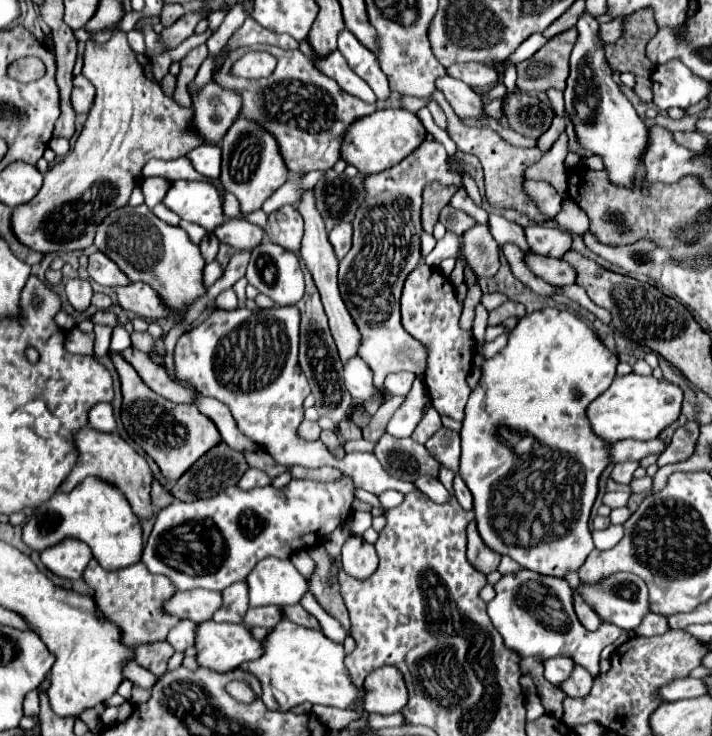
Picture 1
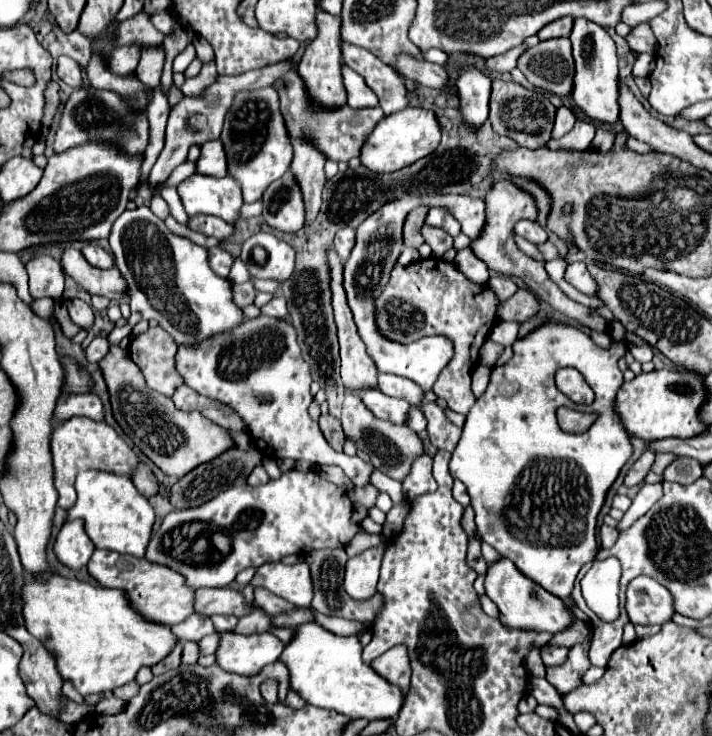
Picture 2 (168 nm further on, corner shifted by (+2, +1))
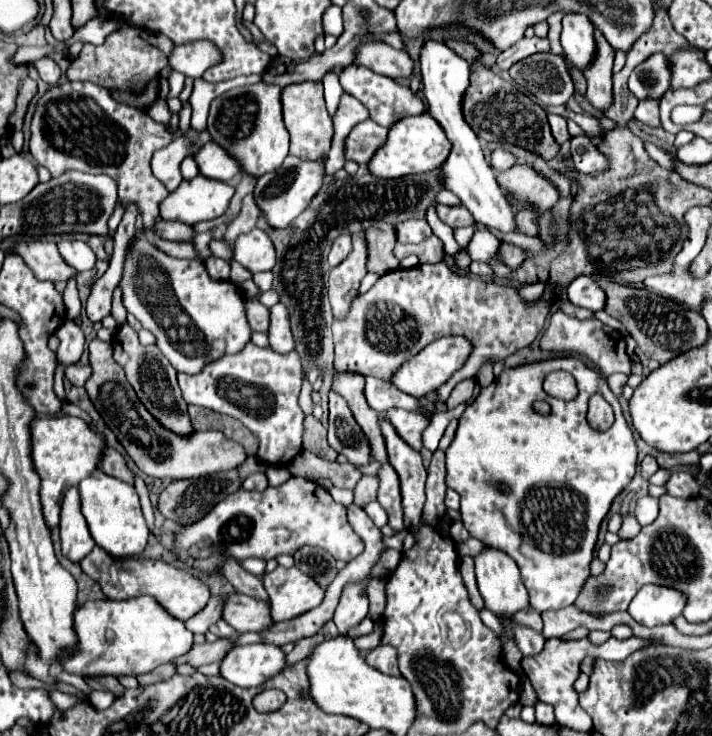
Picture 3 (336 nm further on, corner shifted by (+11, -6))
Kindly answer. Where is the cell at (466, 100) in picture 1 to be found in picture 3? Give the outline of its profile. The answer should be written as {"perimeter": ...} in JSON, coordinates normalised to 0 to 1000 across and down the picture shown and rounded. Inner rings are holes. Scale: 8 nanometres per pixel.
{"perimeter":[[[517,57],[500,68],[494,82],[500,90],[520,92],[528,101],[539,101],[548,106],[570,106],[579,103],[579,79],[567,68],[556,68],[539,57]]]}

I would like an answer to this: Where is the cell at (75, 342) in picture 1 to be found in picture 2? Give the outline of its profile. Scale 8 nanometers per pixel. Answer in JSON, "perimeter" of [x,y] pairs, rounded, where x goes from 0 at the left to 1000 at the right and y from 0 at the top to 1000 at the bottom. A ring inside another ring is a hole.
{"perimeter":[[[133,458],[133,461],[122,469],[122,474],[119,474],[122,490],[125,490],[125,493],[139,493],[139,488],[147,485],[150,474],[153,474],[150,461],[147,461],[147,458]]]}

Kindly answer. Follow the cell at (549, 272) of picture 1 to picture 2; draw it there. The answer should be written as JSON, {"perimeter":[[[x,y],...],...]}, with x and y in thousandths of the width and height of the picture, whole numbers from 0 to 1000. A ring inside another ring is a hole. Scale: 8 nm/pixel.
{"perimeter":[[[816,355],[799,357],[794,365],[794,382],[799,382],[810,395],[822,398],[822,401],[833,401],[838,395],[838,385],[833,382],[833,376],[824,368],[824,360]]]}

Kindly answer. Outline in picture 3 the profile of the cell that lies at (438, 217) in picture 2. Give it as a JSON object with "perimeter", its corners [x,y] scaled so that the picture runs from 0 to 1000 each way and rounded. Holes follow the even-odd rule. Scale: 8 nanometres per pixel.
{"perimeter":[[[570,299],[556,304],[556,329],[562,332],[587,332],[601,321],[607,321],[607,313],[598,299]]]}

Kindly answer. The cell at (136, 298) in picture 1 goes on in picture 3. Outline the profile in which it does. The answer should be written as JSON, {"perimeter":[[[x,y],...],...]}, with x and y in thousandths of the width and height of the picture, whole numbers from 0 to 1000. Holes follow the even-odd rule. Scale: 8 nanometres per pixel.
{"perimeter":[[[67,319],[62,323],[31,325],[17,337],[25,348],[31,348],[34,359],[39,359],[39,364],[45,364],[48,375],[53,380],[73,380],[73,383],[93,383],[98,380],[107,370],[87,353],[87,348],[81,345],[80,329],[84,321]]]}

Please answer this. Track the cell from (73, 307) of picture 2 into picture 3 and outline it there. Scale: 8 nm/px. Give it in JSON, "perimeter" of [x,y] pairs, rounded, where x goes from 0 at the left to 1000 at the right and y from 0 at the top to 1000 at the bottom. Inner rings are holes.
{"perimeter":[[[93,435],[81,448],[79,457],[84,459],[84,473],[79,478],[79,495],[96,500],[107,495],[118,476],[118,454],[115,446],[107,443],[101,435]]]}

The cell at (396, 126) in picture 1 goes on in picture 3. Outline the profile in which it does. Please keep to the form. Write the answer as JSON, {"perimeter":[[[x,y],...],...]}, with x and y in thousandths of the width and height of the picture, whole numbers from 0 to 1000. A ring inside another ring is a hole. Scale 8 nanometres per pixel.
{"perimeter":[[[601,152],[587,158],[570,158],[548,174],[545,193],[520,217],[520,231],[534,242],[562,242],[562,239],[601,234],[618,228],[626,220],[632,201],[635,196],[624,185],[624,177]]]}

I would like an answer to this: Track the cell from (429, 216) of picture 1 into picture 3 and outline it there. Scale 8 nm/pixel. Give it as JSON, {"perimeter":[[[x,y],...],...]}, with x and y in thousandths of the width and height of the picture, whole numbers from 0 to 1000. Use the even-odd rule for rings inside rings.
{"perimeter":[[[522,304],[511,315],[511,329],[517,332],[517,370],[542,372],[559,364],[559,353],[551,348],[551,337],[556,332],[556,318],[551,304]]]}

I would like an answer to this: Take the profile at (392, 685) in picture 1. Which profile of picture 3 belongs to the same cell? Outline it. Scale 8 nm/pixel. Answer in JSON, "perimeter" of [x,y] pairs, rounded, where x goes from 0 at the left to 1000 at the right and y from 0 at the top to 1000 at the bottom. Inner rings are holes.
{"perimeter":[[[531,878],[514,889],[514,899],[528,905],[534,913],[545,913],[548,918],[562,918],[559,913],[559,886],[553,878]]]}

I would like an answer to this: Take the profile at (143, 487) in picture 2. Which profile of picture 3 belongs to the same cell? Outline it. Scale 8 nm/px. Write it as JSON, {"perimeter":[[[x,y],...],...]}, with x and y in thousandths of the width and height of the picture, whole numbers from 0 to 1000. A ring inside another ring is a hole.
{"perimeter":[[[146,606],[146,614],[143,614],[143,625],[138,630],[138,639],[160,647],[160,649],[169,649],[180,658],[188,658],[188,644],[183,641],[183,636],[177,633],[174,622],[154,606]]]}

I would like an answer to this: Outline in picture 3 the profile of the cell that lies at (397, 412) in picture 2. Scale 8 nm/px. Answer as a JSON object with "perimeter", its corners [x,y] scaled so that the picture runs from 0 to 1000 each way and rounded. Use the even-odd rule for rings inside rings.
{"perimeter":[[[548,554],[542,560],[542,568],[551,573],[562,595],[576,603],[581,611],[593,611],[593,587],[604,576],[604,571],[596,571],[587,560],[573,560],[565,554]]]}

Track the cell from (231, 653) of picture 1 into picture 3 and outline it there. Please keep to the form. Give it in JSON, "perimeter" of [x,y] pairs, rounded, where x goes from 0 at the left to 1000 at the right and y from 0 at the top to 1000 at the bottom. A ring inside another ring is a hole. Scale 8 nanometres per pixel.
{"perimeter":[[[348,875],[326,880],[312,897],[312,918],[331,932],[351,935],[368,932],[376,921],[396,913],[402,905],[402,889],[382,875]]]}

